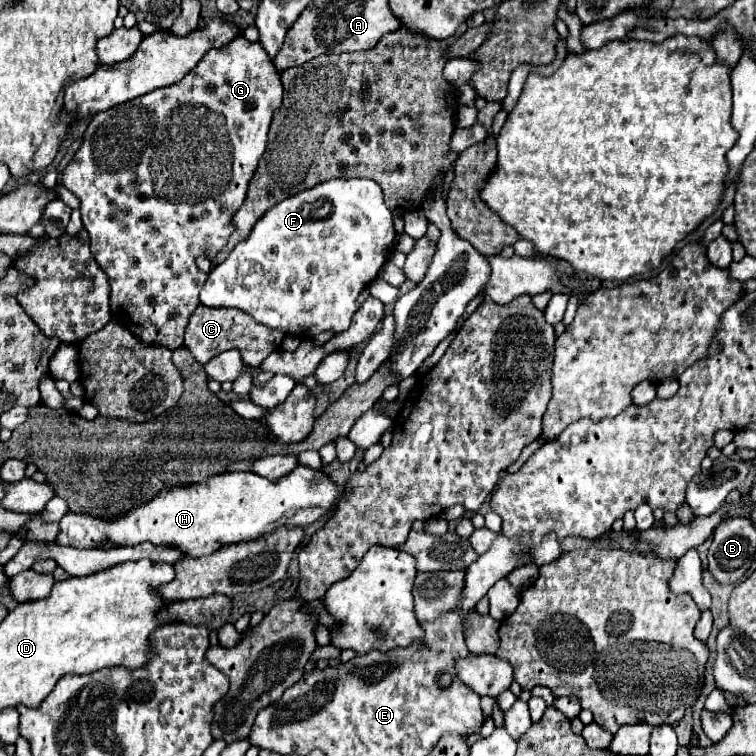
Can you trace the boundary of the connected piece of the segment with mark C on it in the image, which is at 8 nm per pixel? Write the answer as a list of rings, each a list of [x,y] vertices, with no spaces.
[[[198,304],[196,312],[190,316],[190,322],[188,322],[188,328],[184,334],[184,346],[192,352],[192,356],[200,364],[210,362],[214,356],[218,356],[224,350],[236,348],[248,366],[260,366],[268,354],[272,354],[280,348],[282,338],[284,338],[282,330],[274,330],[264,324],[258,324],[242,310],[204,308],[204,304]]]

